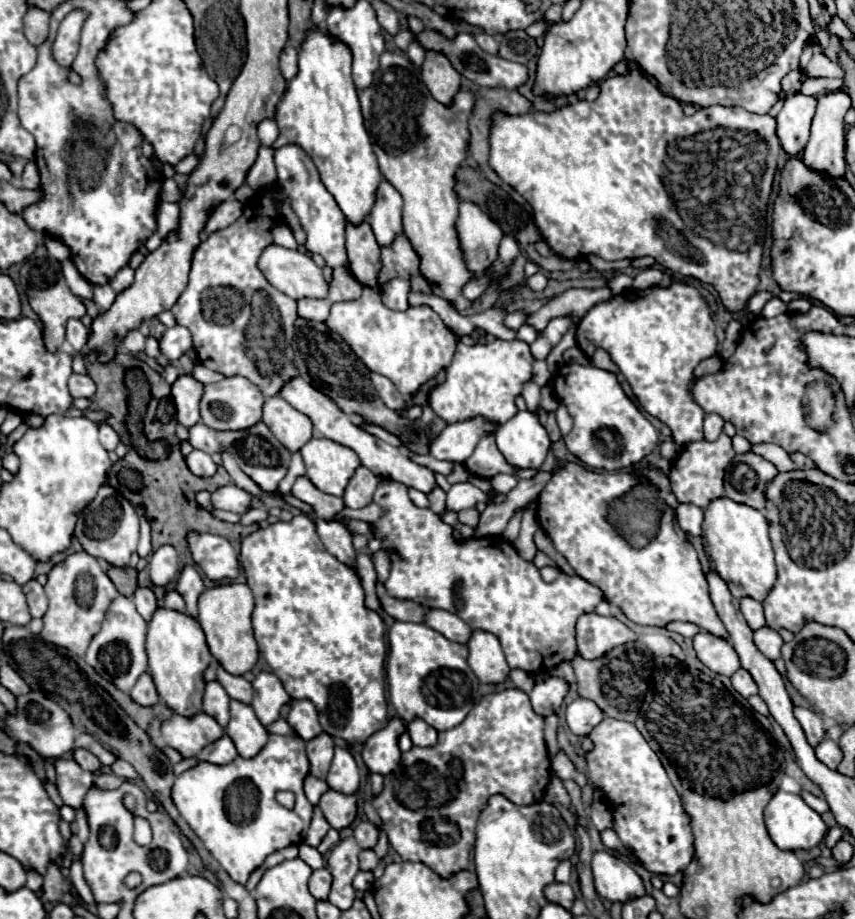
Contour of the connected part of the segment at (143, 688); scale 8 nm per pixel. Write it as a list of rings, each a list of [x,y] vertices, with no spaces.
[[[143,673],[139,677],[139,681],[135,683],[135,687],[131,689],[131,699],[135,703],[139,703],[141,707],[151,707],[159,701],[159,695],[157,695],[157,689],[155,689],[155,683],[151,681],[151,675],[149,673]]]

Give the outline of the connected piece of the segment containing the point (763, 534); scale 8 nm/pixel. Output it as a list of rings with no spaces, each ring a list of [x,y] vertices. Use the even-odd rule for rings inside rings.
[[[727,497],[711,501],[711,505],[705,509],[703,539],[709,545],[709,555],[715,571],[729,585],[729,591],[735,599],[751,597],[755,601],[763,601],[775,585],[777,569],[767,529],[769,525],[761,511],[747,505],[735,505],[735,501]]]

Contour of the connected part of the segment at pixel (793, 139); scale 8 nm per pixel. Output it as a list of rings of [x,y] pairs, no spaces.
[[[803,93],[785,97],[783,109],[777,113],[777,137],[789,157],[797,157],[809,137],[811,119],[815,115],[817,101]]]

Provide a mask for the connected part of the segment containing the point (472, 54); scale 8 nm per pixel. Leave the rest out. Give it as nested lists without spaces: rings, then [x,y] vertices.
[[[423,29],[421,33],[413,33],[411,31],[411,37],[425,49],[425,51],[435,51],[435,53],[441,53],[445,55],[451,65],[465,77],[469,79],[471,83],[475,85],[481,85],[481,87],[503,87],[503,89],[517,89],[519,85],[523,85],[527,81],[527,67],[525,65],[519,65],[519,63],[513,63],[513,61],[507,61],[499,55],[489,55],[485,53],[477,43],[475,43],[475,37],[469,35],[469,33],[457,33],[453,39],[447,39],[443,33],[439,31],[433,31],[433,29]]]

